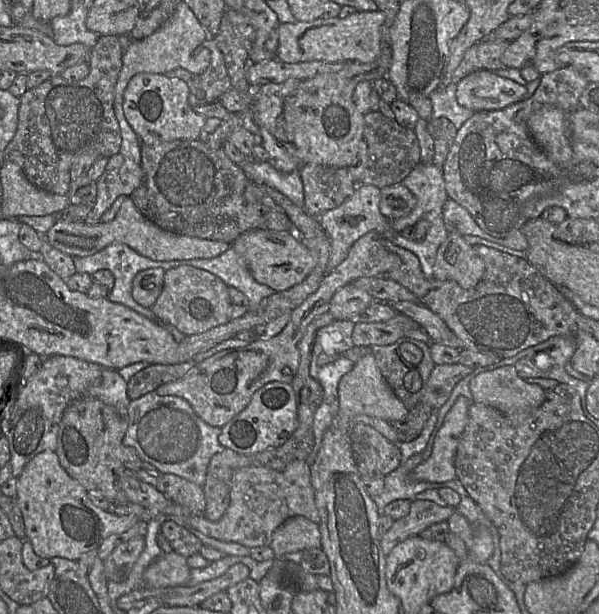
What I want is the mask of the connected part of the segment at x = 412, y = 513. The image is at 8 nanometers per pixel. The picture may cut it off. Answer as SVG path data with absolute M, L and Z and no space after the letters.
M411 501L408 514L393 522L381 537L381 553L386 556L398 544L417 536L429 526L447 521L456 511L453 507L441 507L430 501Z

